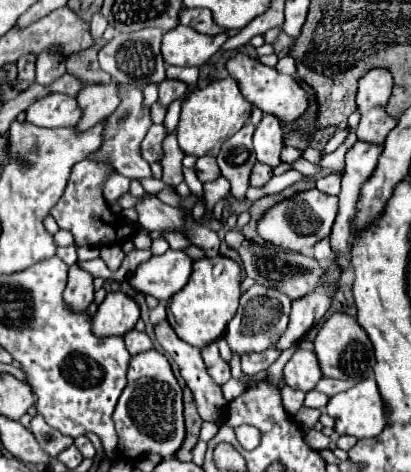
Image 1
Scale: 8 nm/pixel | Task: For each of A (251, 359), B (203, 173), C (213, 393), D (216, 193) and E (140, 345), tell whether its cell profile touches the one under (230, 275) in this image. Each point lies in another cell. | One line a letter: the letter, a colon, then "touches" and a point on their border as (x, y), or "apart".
A: apart
B: apart
C: touches (180, 337)
D: apart
E: apart

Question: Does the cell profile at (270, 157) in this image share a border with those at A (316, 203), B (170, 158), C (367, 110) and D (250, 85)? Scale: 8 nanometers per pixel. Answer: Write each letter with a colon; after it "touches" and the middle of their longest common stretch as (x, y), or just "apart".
A: apart
B: apart
C: apart
D: touches (273, 115)

